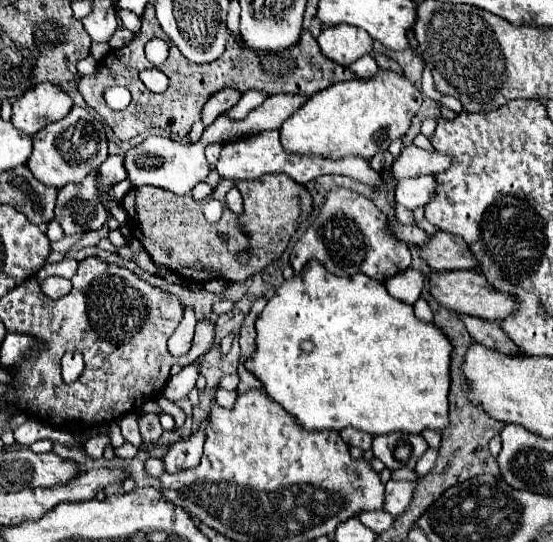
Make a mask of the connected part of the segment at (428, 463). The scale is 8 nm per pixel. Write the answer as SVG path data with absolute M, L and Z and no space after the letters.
M430 447L430 449L418 459L418 465L416 465L418 477L424 477L424 475L428 475L428 471L432 471L432 463L436 463L436 455L438 455L438 451Z

